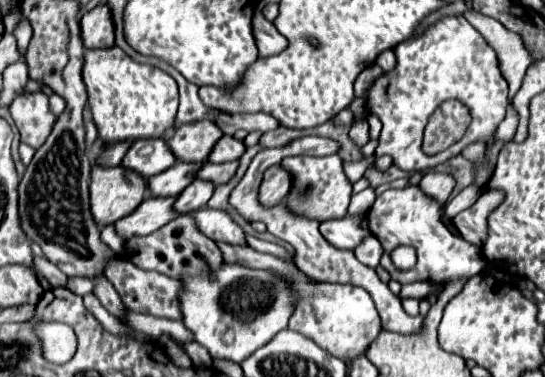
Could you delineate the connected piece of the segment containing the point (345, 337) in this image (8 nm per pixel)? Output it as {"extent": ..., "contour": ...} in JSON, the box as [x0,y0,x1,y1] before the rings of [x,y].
{"extent":[216,242,382,360],"contour":[[[216,242],[218,248],[222,250],[224,262],[230,264],[242,264],[248,268],[262,268],[262,270],[274,270],[282,274],[284,278],[290,278],[294,286],[298,288],[302,300],[298,302],[294,314],[290,316],[288,328],[294,332],[304,334],[306,338],[312,338],[322,350],[338,356],[338,358],[350,358],[354,360],[356,356],[364,354],[370,342],[380,334],[382,326],[378,322],[378,312],[374,308],[374,302],[366,290],[360,286],[350,286],[350,284],[328,284],[328,282],[310,282],[306,274],[296,270],[294,264],[288,264],[272,254],[258,252],[250,246],[230,246],[226,242]]]}

